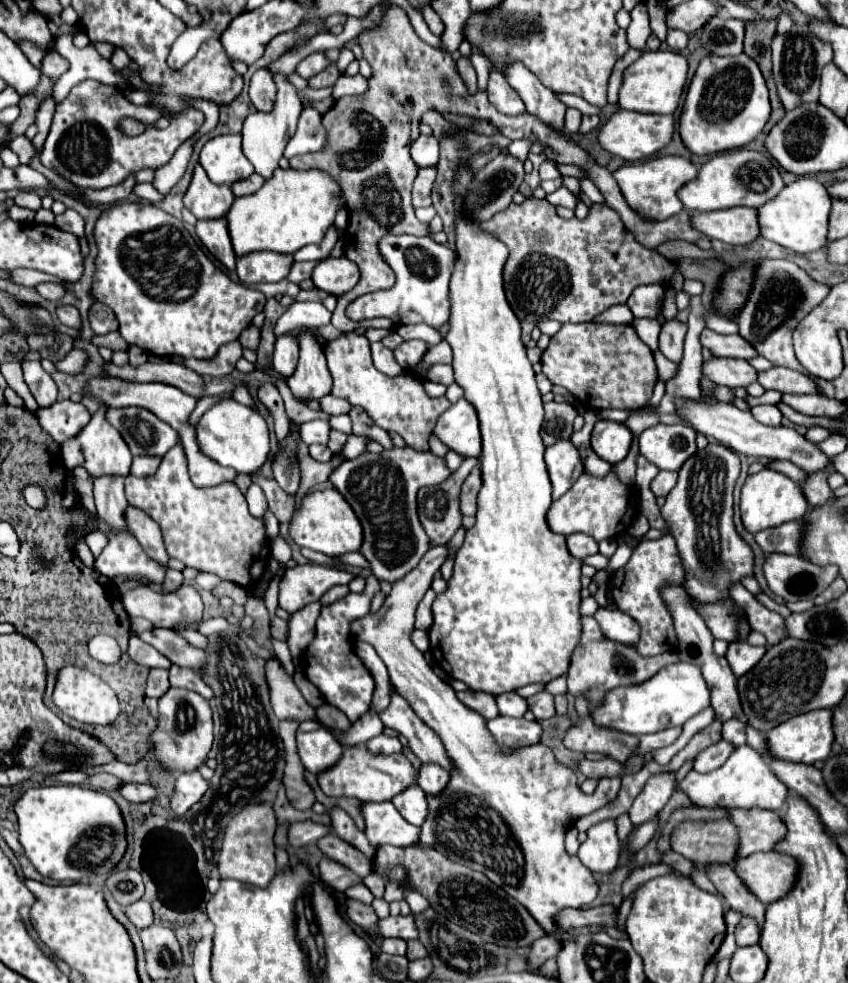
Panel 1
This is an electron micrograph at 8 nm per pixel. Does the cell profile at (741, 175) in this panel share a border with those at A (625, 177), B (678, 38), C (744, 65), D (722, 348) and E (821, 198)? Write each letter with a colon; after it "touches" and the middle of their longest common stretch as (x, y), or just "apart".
A: touches (682, 185)
B: apart
C: touches (726, 151)
D: apart
E: touches (773, 198)

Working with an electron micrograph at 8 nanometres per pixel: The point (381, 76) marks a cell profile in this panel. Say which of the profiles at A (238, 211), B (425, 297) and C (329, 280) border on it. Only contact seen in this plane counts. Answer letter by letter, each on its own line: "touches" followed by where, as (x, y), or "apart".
A: touches (320, 170)
B: touches (383, 288)
C: touches (359, 274)

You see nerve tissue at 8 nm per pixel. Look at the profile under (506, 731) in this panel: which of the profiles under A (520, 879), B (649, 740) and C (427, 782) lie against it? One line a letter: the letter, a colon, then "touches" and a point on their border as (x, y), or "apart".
A: touches (499, 744)
B: apart
C: apart

